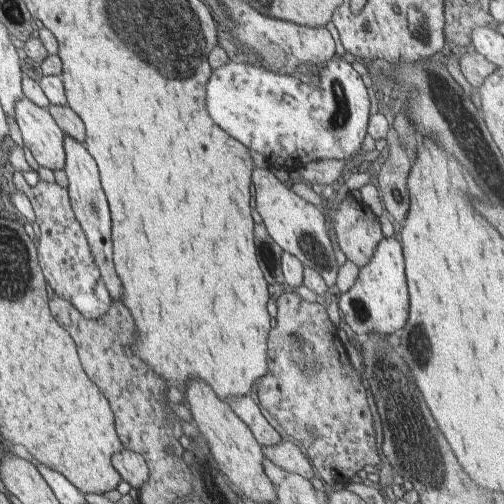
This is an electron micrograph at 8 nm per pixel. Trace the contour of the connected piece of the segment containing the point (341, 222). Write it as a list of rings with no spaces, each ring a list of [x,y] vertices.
[[[348,197],[329,214],[336,242],[344,256],[359,267],[368,264],[383,232],[378,216],[368,206]]]

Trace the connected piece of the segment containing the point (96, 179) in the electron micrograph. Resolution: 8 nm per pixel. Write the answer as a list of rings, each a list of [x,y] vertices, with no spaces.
[[[66,135],[63,138],[63,147],[65,150],[65,171],[69,180],[69,197],[71,205],[76,215],[77,222],[81,224],[82,230],[87,236],[95,263],[101,272],[101,277],[107,286],[108,292],[113,300],[122,298],[122,284],[120,278],[114,270],[113,261],[113,242],[111,237],[111,210],[103,186],[101,185],[101,174],[99,166],[88,152],[84,143],[78,142],[72,135]]]

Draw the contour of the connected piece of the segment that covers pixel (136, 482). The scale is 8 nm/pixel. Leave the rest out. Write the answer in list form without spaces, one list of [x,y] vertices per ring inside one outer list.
[[[128,449],[122,450],[112,457],[112,464],[131,488],[139,490],[149,480],[149,468],[146,459],[141,454]]]

